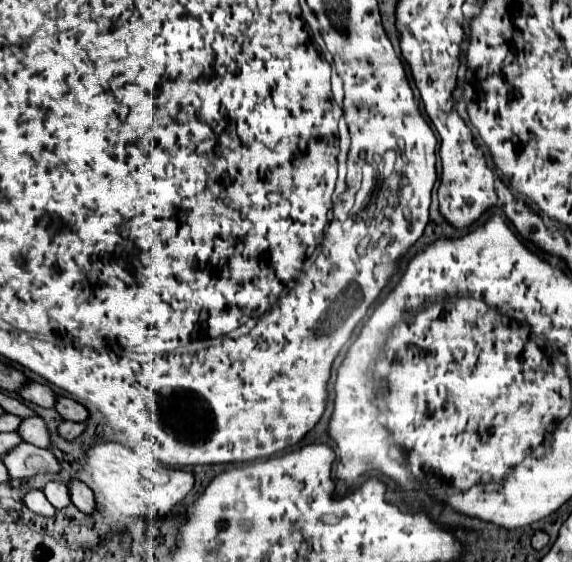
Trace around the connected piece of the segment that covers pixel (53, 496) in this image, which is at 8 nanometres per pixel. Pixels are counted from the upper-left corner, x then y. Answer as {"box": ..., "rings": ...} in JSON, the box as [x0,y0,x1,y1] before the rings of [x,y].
{"box":[42,482,70,510],"rings":[[[48,482],[44,488],[42,488],[46,500],[56,508],[56,510],[62,510],[70,504],[70,496],[68,496],[68,488],[64,482]]]}

